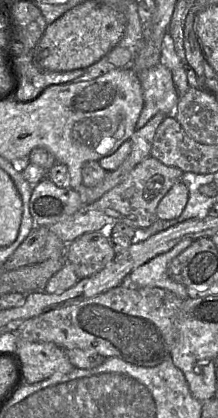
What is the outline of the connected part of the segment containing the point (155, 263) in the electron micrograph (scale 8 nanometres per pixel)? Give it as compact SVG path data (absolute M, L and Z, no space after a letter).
M184 239L169 251L155 256L124 277L120 286L130 289L137 287L157 287L168 290L184 300L191 299L186 287L170 279L167 274L167 267L192 242L193 240L191 239Z

